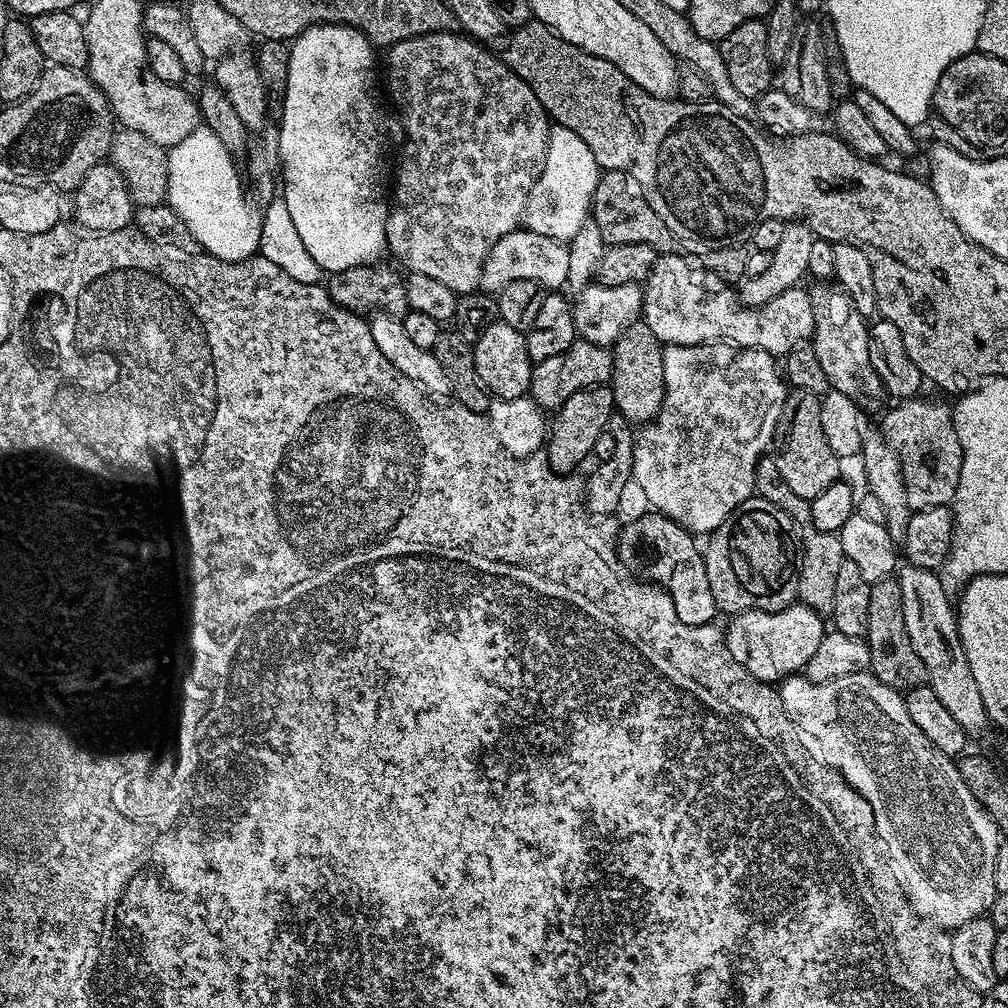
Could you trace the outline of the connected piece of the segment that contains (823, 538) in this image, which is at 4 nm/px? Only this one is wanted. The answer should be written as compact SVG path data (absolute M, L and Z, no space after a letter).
M765 454L756 467L755 495L766 498L794 514L797 525L802 528L802 555L800 558L800 577L798 578L799 603L810 606L821 614L831 614L834 610L834 594L838 591L838 570L842 570L842 562L846 559L842 550L842 542L835 532L823 532L811 524L812 509L790 486L786 486L786 478L778 470L775 455Z

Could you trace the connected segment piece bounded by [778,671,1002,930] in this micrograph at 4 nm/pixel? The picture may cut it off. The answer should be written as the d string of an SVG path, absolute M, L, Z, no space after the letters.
M871 671L855 672L849 676L827 680L821 684L809 680L804 674L785 676L783 680L779 681L778 691L786 714L792 720L796 731L799 732L806 750L810 750L810 754L814 754L814 758L818 758L818 762L840 772L850 787L858 794L862 794L862 798L866 798L866 802L870 802L870 806L874 810L876 835L886 849L897 873L902 877L902 883L907 891L908 901L912 903L912 909L925 921L945 930L958 929L964 923L977 920L979 916L985 915L991 909L997 893L994 886L994 862L998 858L1002 837L992 819L986 814L984 807L977 802L974 794L970 794L966 782L962 782L962 774L956 768L956 760L942 754L942 750L938 750L938 746L934 746L930 742L930 738L926 738L926 734L922 734L922 730L918 730L918 726L914 726L914 718L910 718L904 705L904 696L897 689L886 686L886 682L882 682L877 676L872 675Z

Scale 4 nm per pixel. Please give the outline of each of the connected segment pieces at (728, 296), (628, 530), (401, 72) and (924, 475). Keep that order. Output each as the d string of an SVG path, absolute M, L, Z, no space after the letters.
M681 254L657 255L648 279L644 281L644 306L642 323L650 326L660 339L661 345L677 344L678 346L694 346L695 344L715 344L727 342L737 348L757 348L766 350L777 358L787 357L794 349L807 345L814 330L814 306L808 297L808 288L797 286L790 290L782 290L776 298L770 298L757 308L750 308L740 299L737 289L729 281L720 280L718 274L703 266L688 264Z
M655 510L632 520L618 532L620 560L632 571L632 575L662 588L668 589L670 598L678 610L678 618L690 626L711 624L718 616L716 599L706 578L706 566L701 549L696 549L693 533L682 525Z
M428 32L424 36L415 36L409 40L400 40L391 45L388 52L388 92L396 103L395 111L402 121L402 145L400 165L396 168L396 204L388 210L386 222L387 251L397 260L395 263L408 272L430 274L430 278L450 286L458 294L475 292L480 288L480 276L484 272L484 263L498 238L517 231L524 218L527 194L534 186L534 182L542 174L546 154L548 153L548 134L550 131L550 117L538 102L534 90L518 78L499 55L491 56L483 43L477 42L467 35L450 32Z
M909 398L893 403L893 408L878 424L884 439L898 454L904 485L908 495L908 507L913 510L951 505L958 490L958 478L962 474L962 442L958 442L956 427L952 421L952 408L940 400Z

